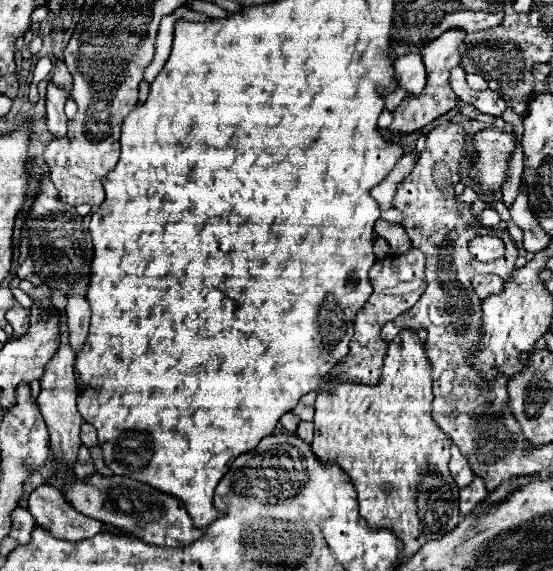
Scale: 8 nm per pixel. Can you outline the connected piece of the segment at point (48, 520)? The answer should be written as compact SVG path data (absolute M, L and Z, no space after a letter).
M40 486L30 494L30 514L34 516L36 524L50 530L56 538L68 542L80 542L86 538L96 536L98 532L110 534L128 534L122 528L102 524L100 520L88 518L76 512L62 496L62 492L54 486Z

